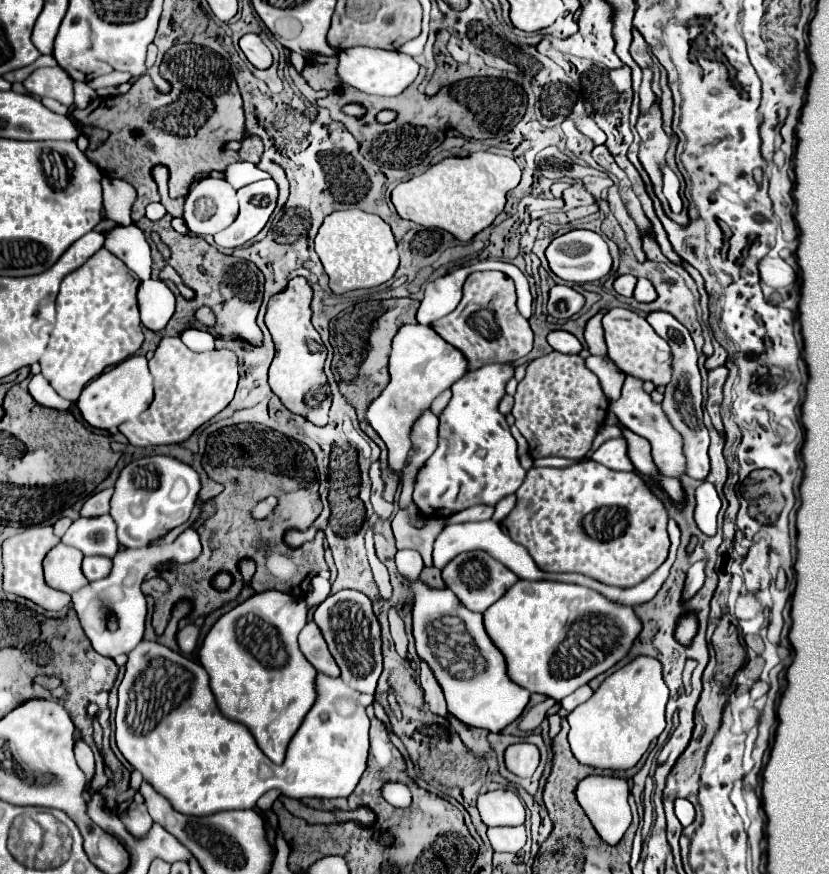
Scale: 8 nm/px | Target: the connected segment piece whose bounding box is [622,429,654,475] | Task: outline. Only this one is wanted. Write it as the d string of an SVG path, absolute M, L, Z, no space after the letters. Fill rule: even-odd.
M622 429L622 437L626 439L628 459L632 461L634 469L640 473L646 473L646 475L654 475L654 465L652 465L648 441L644 441L644 437L640 437L628 429Z

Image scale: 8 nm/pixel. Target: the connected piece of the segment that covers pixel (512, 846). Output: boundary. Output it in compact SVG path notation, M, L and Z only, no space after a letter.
M490 827L488 839L494 851L508 851L518 853L526 843L526 829L520 827Z

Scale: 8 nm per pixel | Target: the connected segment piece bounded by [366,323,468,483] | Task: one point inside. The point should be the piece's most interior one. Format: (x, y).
(422, 365)

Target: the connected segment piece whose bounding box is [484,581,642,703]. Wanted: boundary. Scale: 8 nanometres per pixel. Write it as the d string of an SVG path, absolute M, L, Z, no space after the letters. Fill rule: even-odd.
M516 581L486 613L484 613L486 633L492 639L492 643L500 649L500 653L506 659L508 677L516 683L528 689L530 693L539 693L556 699L559 703L576 691L580 685L588 683L596 675L604 673L612 665L616 665L632 647L634 639L638 637L642 623L634 615L634 609L626 609L624 605L614 605L612 601L604 599L600 593L580 587L580 585L568 585L568 583L554 583L554 581ZM586 613L600 613L614 621L618 635L614 635L614 645L610 649L610 655L602 655L604 647L598 645L598 661L592 665L584 665L580 673L574 673L576 669L556 669L556 649L566 639L566 633L570 625Z

